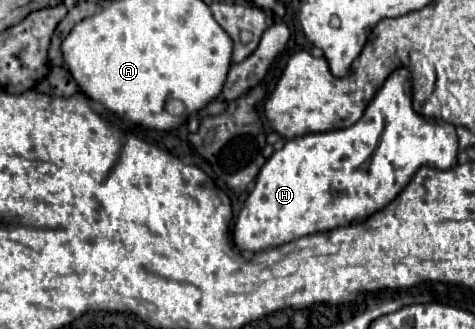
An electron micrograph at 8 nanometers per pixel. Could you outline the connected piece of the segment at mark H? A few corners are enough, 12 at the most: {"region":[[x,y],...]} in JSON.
{"region":[[396,69],[346,129],[260,169],[234,245],[262,251],[362,221],[418,167],[452,169],[450,123]]}

